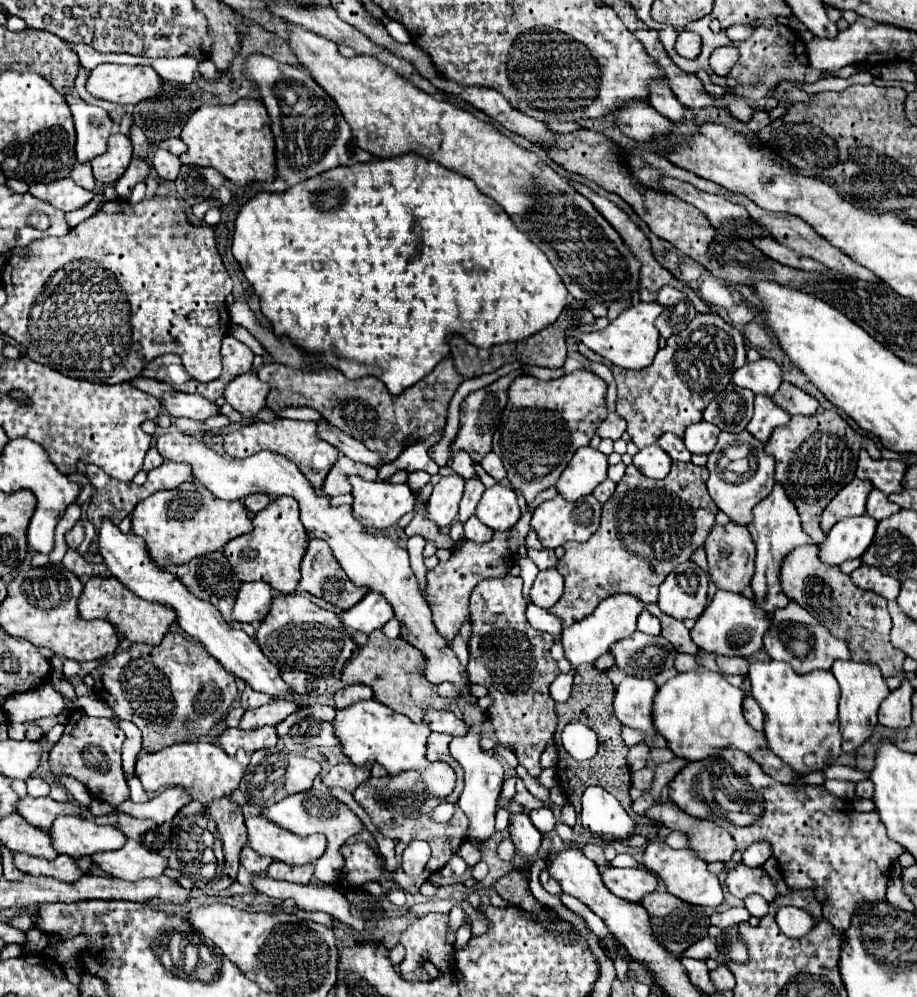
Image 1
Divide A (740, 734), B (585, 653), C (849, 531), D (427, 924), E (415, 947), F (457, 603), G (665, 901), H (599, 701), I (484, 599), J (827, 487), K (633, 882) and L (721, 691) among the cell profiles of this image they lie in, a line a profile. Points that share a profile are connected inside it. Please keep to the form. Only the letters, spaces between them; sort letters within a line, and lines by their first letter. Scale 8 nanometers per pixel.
A L
B
C
D E
F
G
H
I
J
K

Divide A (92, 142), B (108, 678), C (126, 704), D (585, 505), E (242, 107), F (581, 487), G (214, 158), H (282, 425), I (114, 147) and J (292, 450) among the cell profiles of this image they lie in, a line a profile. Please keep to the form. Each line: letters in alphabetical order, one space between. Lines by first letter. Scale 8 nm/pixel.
A
B C
D
E G
F
H J
I

